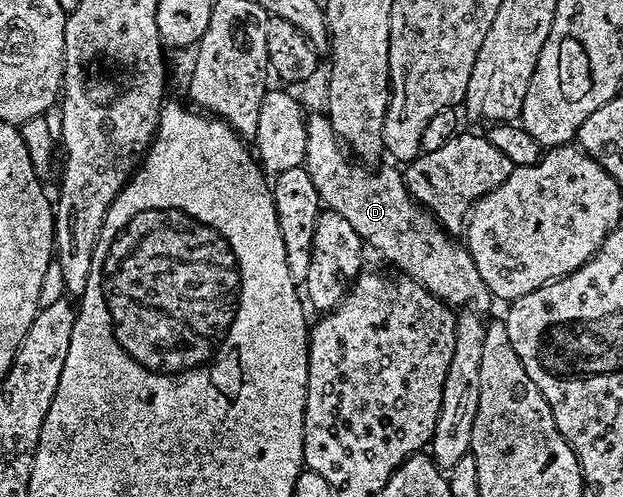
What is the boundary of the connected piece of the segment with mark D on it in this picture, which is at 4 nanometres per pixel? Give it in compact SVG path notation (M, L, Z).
M309 112L306 120L308 130L303 166L314 181L321 202L331 212L342 215L342 219L358 231L361 242L369 250L377 249L394 268L401 269L399 272L403 276L417 281L439 301L446 302L449 307L486 308L490 294L486 283L482 283L482 275L478 275L474 259L427 209L413 202L401 170L384 169L381 173L372 173L376 171L369 171L349 156L323 112Z

